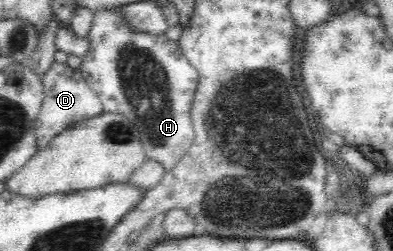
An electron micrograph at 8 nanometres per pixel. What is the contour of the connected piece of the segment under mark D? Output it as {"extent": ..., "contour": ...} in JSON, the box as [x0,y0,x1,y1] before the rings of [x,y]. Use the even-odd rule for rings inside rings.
{"extent":[35,62,104,148],"contour":[[[54,62],[47,75],[43,77],[44,97],[35,120],[35,136],[37,147],[43,148],[45,143],[60,131],[81,120],[91,119],[104,112],[103,104],[90,89],[87,80],[78,69],[69,67],[67,62]]]}

